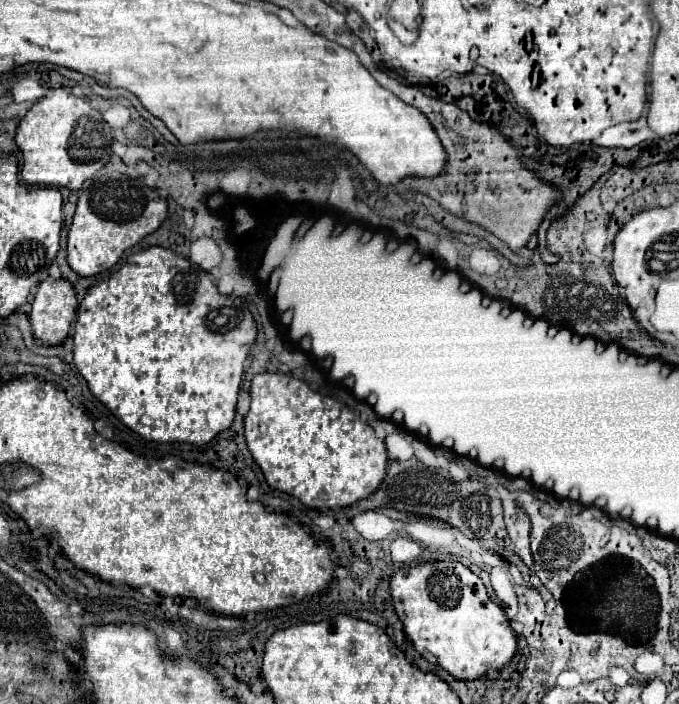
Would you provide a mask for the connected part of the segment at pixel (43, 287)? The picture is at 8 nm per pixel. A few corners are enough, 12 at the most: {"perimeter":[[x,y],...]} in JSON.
{"perimeter":[[64,277],[38,285],[30,313],[34,337],[64,343],[76,293]]}

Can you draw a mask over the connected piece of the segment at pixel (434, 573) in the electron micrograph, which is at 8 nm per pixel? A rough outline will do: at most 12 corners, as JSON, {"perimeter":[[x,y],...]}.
{"perimeter":[[462,563],[390,579],[416,651],[454,679],[504,669],[516,633]]}

